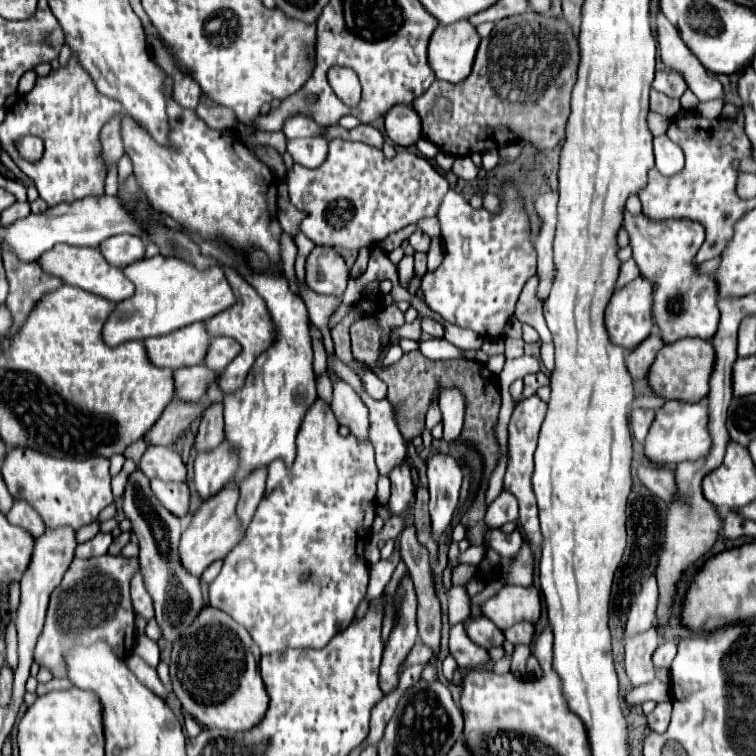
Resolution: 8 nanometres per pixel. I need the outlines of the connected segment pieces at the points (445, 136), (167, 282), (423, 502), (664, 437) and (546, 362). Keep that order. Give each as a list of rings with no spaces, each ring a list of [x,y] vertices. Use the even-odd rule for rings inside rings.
[[[528,11],[522,15],[512,15],[508,19],[496,21],[492,33],[482,39],[474,69],[468,79],[454,85],[448,81],[434,81],[432,87],[418,97],[412,107],[422,119],[422,133],[430,139],[440,151],[450,153],[454,157],[470,155],[474,151],[482,153],[500,145],[524,139],[534,149],[554,149],[564,139],[564,125],[570,111],[570,93],[576,83],[576,71],[580,63],[580,47],[578,39],[562,17],[540,15],[536,11]],[[498,91],[504,91],[504,99],[498,97]]]
[[[154,255],[150,259],[140,259],[138,263],[124,267],[122,273],[134,283],[134,295],[116,303],[104,323],[102,339],[110,347],[126,341],[142,341],[148,337],[166,335],[184,325],[206,321],[228,309],[236,301],[220,267],[196,271],[196,267],[192,267],[190,263]]]
[[[418,485],[416,493],[416,507],[414,507],[414,525],[420,535],[420,543],[428,547],[432,559],[438,557],[438,543],[432,539],[432,529],[428,523],[428,491]]]
[[[666,401],[658,411],[656,419],[648,431],[644,443],[644,455],[652,465],[678,465],[682,461],[696,461],[710,451],[710,433],[708,433],[708,403],[680,403]]]
[[[542,343],[540,349],[540,358],[545,368],[551,373],[555,367],[554,345]]]

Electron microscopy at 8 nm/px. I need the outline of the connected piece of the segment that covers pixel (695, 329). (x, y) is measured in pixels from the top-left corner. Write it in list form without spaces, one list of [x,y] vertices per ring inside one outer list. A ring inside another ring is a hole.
[[[624,211],[624,227],[630,233],[630,247],[634,249],[634,259],[640,267],[640,273],[644,273],[644,277],[648,277],[650,281],[654,281],[656,285],[656,293],[654,293],[654,325],[660,331],[660,337],[664,339],[664,343],[674,343],[682,337],[700,337],[700,339],[712,339],[712,335],[718,329],[718,319],[720,319],[720,311],[718,311],[718,285],[712,279],[710,273],[700,273],[698,271],[698,263],[694,263],[694,255],[698,253],[700,245],[704,243],[704,227],[700,227],[700,223],[688,221],[688,219],[676,219],[676,221],[666,221],[666,223],[656,223],[650,221],[644,215],[630,215],[628,211]]]

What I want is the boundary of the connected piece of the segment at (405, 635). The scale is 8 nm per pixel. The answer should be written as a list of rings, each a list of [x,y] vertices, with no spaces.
[[[404,575],[400,585],[406,589],[402,607],[400,607],[400,617],[396,627],[390,633],[390,639],[384,649],[382,665],[380,665],[380,689],[384,693],[390,693],[398,685],[398,667],[414,647],[418,639],[416,631],[416,593],[412,587],[410,575]]]

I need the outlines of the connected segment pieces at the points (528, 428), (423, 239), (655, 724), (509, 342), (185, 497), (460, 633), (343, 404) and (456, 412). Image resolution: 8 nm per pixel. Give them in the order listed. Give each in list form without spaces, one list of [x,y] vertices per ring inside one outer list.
[[[528,397],[520,401],[514,407],[510,425],[508,425],[508,447],[510,447],[510,461],[504,477],[504,491],[510,491],[518,503],[520,503],[520,529],[526,535],[530,545],[540,545],[542,543],[542,533],[540,533],[540,521],[538,521],[538,506],[534,489],[532,489],[532,473],[534,473],[534,451],[536,451],[536,441],[538,441],[538,431],[546,415],[546,403],[540,401],[538,397]]]
[[[416,231],[416,233],[412,233],[410,235],[410,245],[416,249],[416,251],[428,251],[428,247],[430,247],[430,237],[424,233],[424,231]]]
[[[664,701],[664,703],[658,703],[656,709],[652,713],[646,715],[648,717],[648,727],[656,733],[666,733],[668,729],[668,723],[670,723],[670,717],[672,717],[672,703],[670,701]]]
[[[506,339],[506,359],[520,357],[524,353],[524,341],[522,339]]]
[[[152,479],[152,493],[178,519],[188,519],[190,515],[190,489],[186,483],[164,483]]]
[[[464,623],[450,627],[450,655],[456,659],[458,667],[464,669],[478,669],[488,665],[488,651],[468,639]]]
[[[342,379],[334,381],[334,395],[332,395],[332,411],[340,425],[350,427],[352,435],[360,441],[368,439],[368,409],[364,407],[362,399],[356,391]]]
[[[448,387],[440,395],[440,411],[444,423],[444,439],[452,441],[460,435],[464,425],[464,395],[456,387]]]

